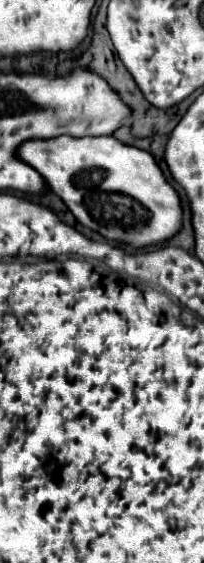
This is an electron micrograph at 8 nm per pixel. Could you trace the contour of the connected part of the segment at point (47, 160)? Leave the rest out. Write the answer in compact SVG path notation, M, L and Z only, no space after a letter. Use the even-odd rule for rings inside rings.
M113 135L105 137L55 137L55 139L29 139L17 149L17 157L37 169L53 193L57 193L79 223L101 233L109 241L123 241L135 247L147 247L169 239L181 227L181 203L175 189L165 181L161 169L147 151L123 145Z

